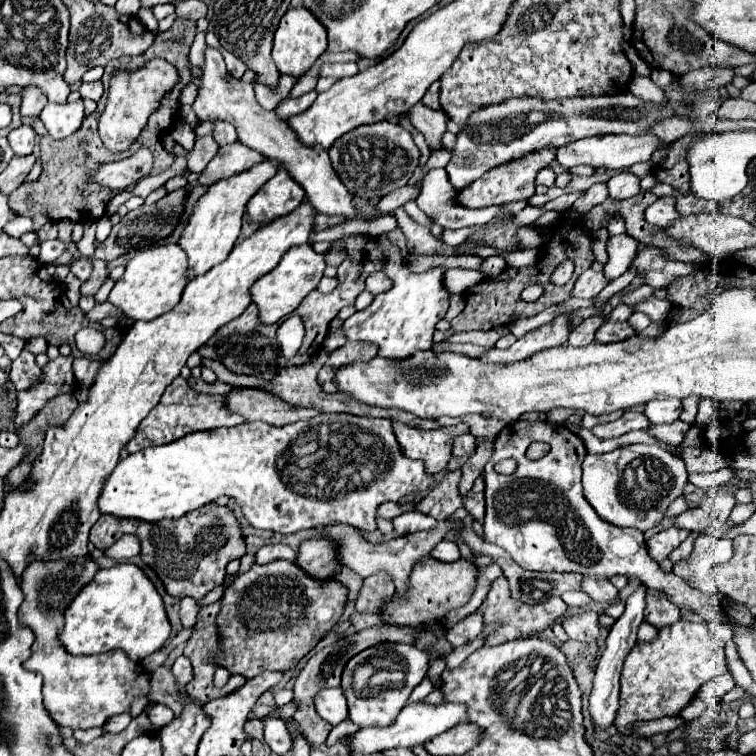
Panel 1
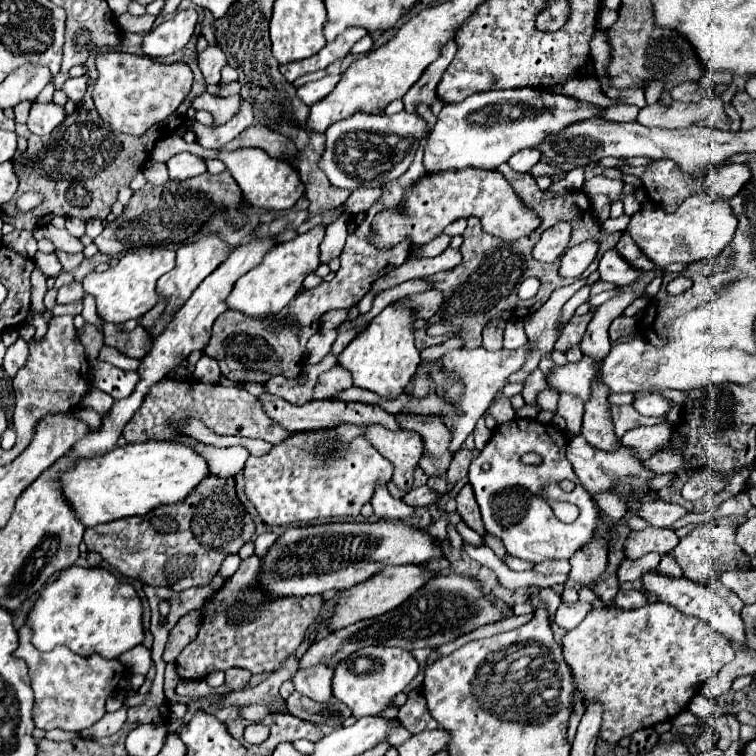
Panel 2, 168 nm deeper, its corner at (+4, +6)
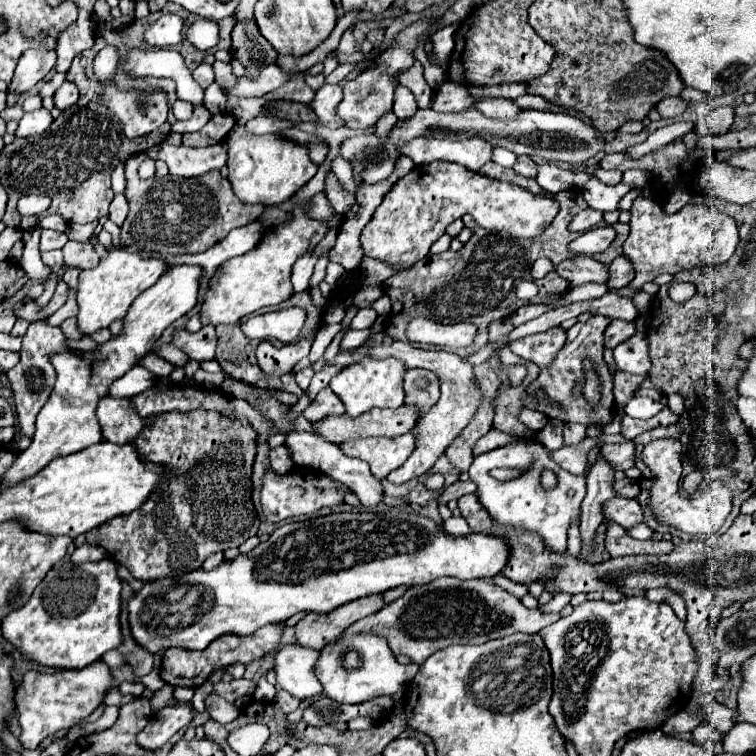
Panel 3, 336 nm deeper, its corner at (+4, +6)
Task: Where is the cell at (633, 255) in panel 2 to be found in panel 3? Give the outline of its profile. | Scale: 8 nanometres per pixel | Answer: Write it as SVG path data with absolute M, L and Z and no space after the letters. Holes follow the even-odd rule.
M618 256L610 264L610 280L608 288L624 288L634 278L634 268L626 256Z

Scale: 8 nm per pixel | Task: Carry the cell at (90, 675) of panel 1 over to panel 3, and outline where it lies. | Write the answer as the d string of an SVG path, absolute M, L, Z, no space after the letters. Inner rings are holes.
M96 660L94 664L80 670L56 670L56 672L28 670L16 690L16 704L22 728L20 740L24 748L34 750L34 746L38 748L38 744L46 736L52 736L58 730L68 730L86 720L104 700L112 684L114 684L112 672L102 660ZM34 734L40 734L40 738L34 738Z

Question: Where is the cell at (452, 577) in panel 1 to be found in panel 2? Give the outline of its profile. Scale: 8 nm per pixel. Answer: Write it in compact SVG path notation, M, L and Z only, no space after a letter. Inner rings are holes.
M402 566L402 568L384 568L382 572L378 572L378 576L372 576L370 580L366 580L366 584L358 584L358 588L350 588L338 594L338 602L336 608L332 612L332 616L328 618L328 628L330 632L346 628L354 622L366 620L366 618L374 618L378 614L386 614L390 610L394 610L398 604L406 602L414 590L422 588L422 584L426 584L426 580L434 576L430 572L424 572L422 566Z

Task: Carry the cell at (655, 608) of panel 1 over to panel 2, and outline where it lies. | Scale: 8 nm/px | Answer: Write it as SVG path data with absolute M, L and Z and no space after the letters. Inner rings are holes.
M638 590L638 592L618 592L612 598L612 602L616 606L620 606L620 608L630 610L630 608L640 608L642 604L646 604L646 598L644 598L644 592L642 590Z

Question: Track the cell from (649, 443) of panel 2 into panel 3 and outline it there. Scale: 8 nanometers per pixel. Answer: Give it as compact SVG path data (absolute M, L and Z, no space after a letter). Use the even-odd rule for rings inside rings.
M626 440L622 444L604 444L602 456L616 468L616 470L628 470L634 466L634 440Z

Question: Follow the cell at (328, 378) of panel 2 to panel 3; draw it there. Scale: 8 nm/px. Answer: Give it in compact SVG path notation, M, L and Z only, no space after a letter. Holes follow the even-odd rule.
M326 386L326 388L322 388L322 392L318 392L314 402L304 410L304 418L308 422L316 422L330 414L344 414L344 412L346 412L346 406L342 404L342 400L338 400L338 396L334 396L330 386Z

